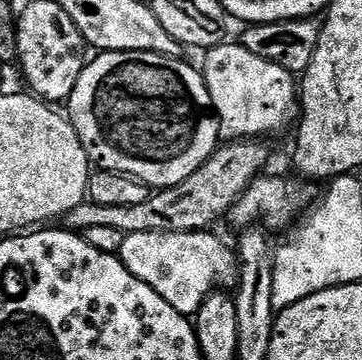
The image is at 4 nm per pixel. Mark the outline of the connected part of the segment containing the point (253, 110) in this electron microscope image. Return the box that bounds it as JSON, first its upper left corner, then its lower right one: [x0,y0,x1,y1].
[203,41,299,141]

